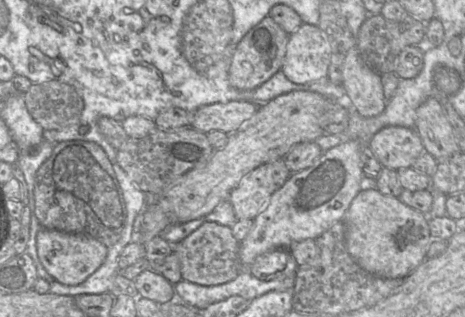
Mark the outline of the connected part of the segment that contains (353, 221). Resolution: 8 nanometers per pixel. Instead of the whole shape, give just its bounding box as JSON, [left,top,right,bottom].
[341,189,433,278]

